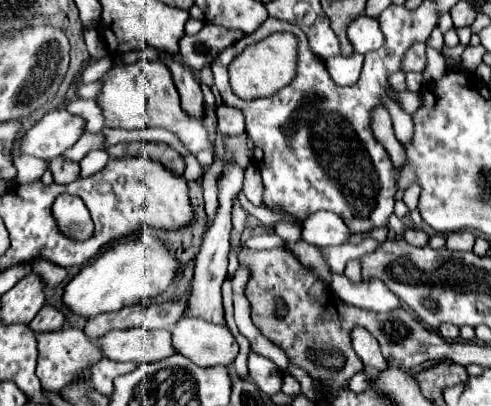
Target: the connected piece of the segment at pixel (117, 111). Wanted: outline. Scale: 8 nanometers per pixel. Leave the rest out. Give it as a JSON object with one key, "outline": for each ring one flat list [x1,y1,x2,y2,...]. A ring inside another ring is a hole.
{"outline":[[139,60,135,64,121,64,113,66,105,76,105,84,99,94,99,104,103,106,103,116,105,124,109,128,125,128,125,130,135,130,135,128,167,128,175,132,185,148,191,154,197,154,201,150,211,150,211,140,207,130,203,126,197,126,197,120,191,116,187,118,185,112,181,110,179,104,179,92,173,84,171,72,167,64,161,60]]}

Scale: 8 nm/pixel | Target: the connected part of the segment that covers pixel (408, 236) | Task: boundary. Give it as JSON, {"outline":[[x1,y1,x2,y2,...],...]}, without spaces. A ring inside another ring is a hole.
{"outline":[[409,228,409,230,403,232,403,236,405,236,405,240,407,240,409,244,413,244,413,246,427,246,427,244,429,244,429,234,425,234,425,232,419,230,419,228]]}

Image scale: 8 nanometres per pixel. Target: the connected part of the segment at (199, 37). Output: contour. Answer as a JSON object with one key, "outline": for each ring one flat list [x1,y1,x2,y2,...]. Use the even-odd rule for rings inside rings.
{"outline":[[205,24,203,30,195,36,183,36,181,40,181,56,183,62,195,70,211,64,221,50,235,44,243,32,231,28,219,28,215,24]]}

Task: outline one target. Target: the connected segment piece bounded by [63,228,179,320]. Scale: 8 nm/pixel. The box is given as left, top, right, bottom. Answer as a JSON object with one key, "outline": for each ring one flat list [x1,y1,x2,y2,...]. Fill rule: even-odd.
{"outline":[[149,228,131,242,119,242,105,250,97,260,87,264,63,292,63,304,69,312,81,318,95,318,103,312,115,312,123,306,139,304,145,298,155,298,167,290,179,264,169,254,167,246,149,234]]}

